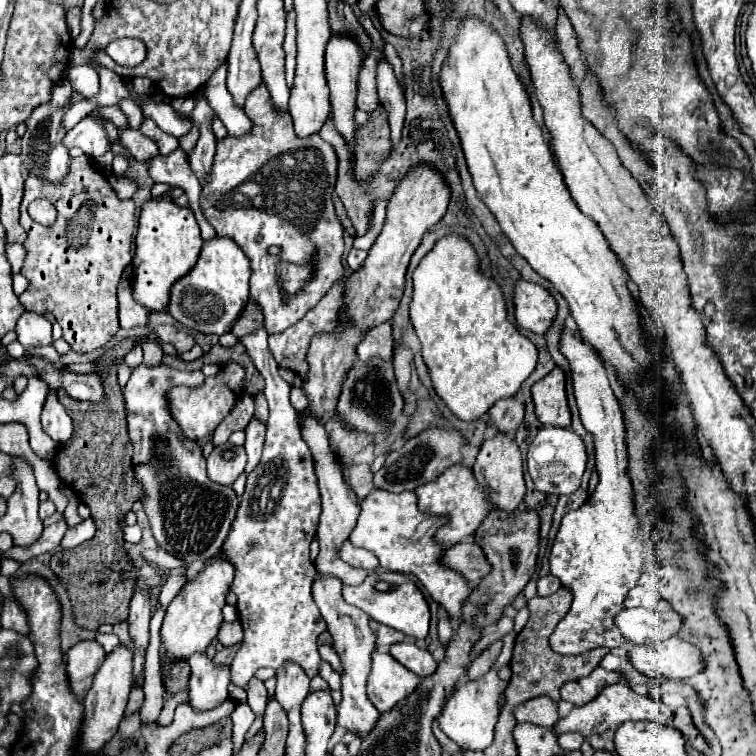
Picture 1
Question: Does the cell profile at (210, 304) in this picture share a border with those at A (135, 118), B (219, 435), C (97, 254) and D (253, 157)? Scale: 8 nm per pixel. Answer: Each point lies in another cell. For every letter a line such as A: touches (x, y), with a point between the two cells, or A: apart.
A: apart
B: apart
C: apart
D: touches (245, 255)

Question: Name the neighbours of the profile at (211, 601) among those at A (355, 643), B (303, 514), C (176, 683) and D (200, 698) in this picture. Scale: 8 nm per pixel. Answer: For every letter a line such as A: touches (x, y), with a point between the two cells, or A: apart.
A: apart
B: touches (233, 569)
C: touches (177, 662)
D: touches (196, 653)

